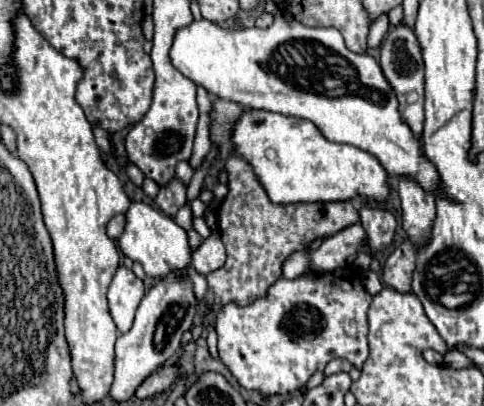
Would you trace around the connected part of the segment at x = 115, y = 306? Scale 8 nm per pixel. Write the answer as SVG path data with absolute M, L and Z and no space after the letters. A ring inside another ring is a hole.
M119 267L111 285L109 285L109 311L121 333L127 333L133 325L135 311L145 295L143 281L127 267Z

